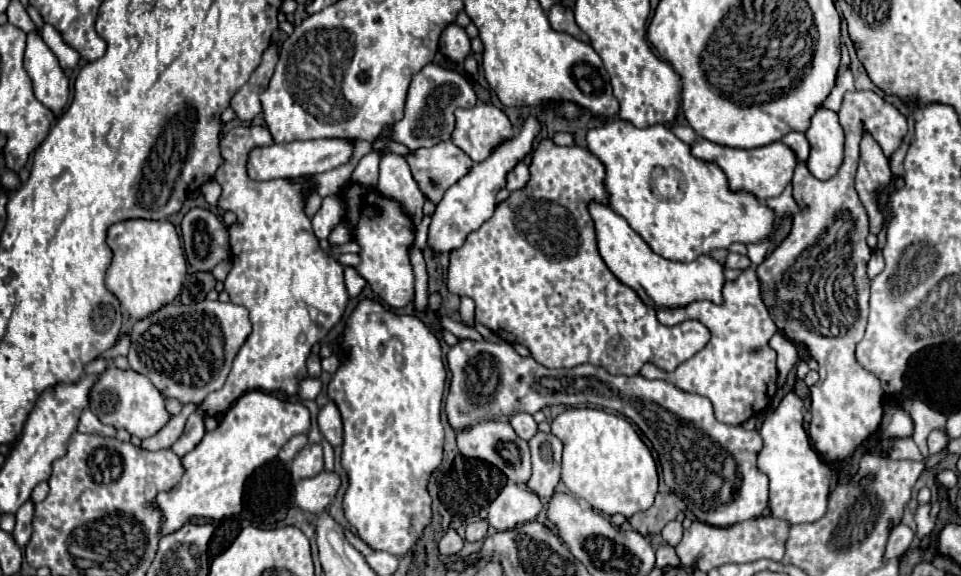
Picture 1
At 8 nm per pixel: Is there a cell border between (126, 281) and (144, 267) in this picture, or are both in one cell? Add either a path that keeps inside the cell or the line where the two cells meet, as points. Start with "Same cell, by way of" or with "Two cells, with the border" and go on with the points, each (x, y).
Same cell, by way of (123, 277)

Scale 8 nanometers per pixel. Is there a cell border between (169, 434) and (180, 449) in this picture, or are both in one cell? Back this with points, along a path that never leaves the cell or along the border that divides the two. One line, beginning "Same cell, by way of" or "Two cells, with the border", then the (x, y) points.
Two cells, with the border (171, 448), (173, 443), (183, 434), (189, 415), (201, 412)

